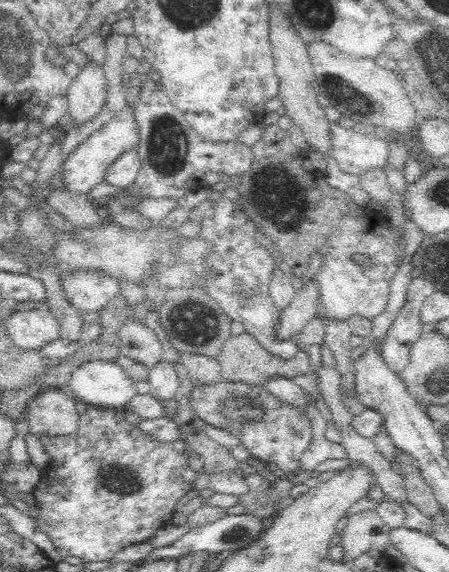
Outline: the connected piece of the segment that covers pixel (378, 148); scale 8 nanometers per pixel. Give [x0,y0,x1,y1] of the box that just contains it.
[331,122,389,175]

